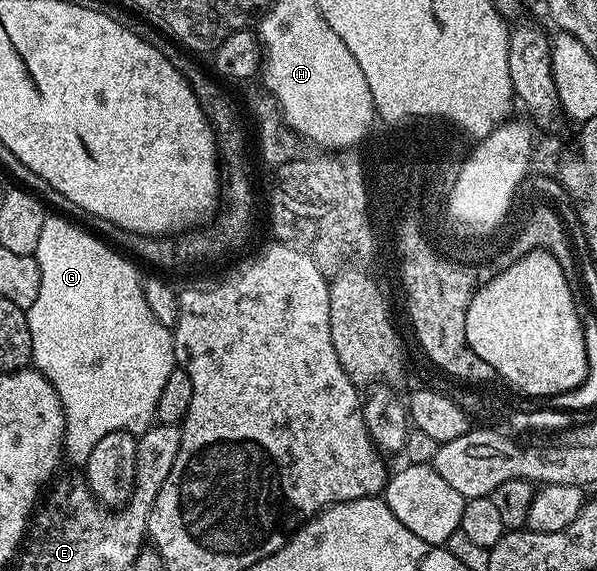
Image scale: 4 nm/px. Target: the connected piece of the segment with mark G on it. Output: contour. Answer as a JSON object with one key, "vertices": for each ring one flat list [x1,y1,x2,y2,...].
{"vertices":[[65,216,46,217,43,232,39,232,39,244,35,255,41,273,39,296,35,296,35,304,29,306,27,313,31,328,32,365,52,384,59,396,61,407,65,413,63,454,67,462,69,460,71,465,80,467,83,460,91,456,91,448,95,444,99,444,99,440,103,440,103,436,120,430,125,430,134,436,140,436,154,425,157,405,159,404,159,392,163,392,163,388,167,384,167,376,171,376,171,372,178,369,178,365,173,347,172,329,159,324,159,320,155,320,155,312,151,312,151,308,147,308,147,300,143,296,143,288,141,287,143,278,142,275,137,275,136,268,132,266,134,263,124,253,118,252,112,245,102,241,98,235,82,228,78,223,77,227,73,222,76,221]]}

